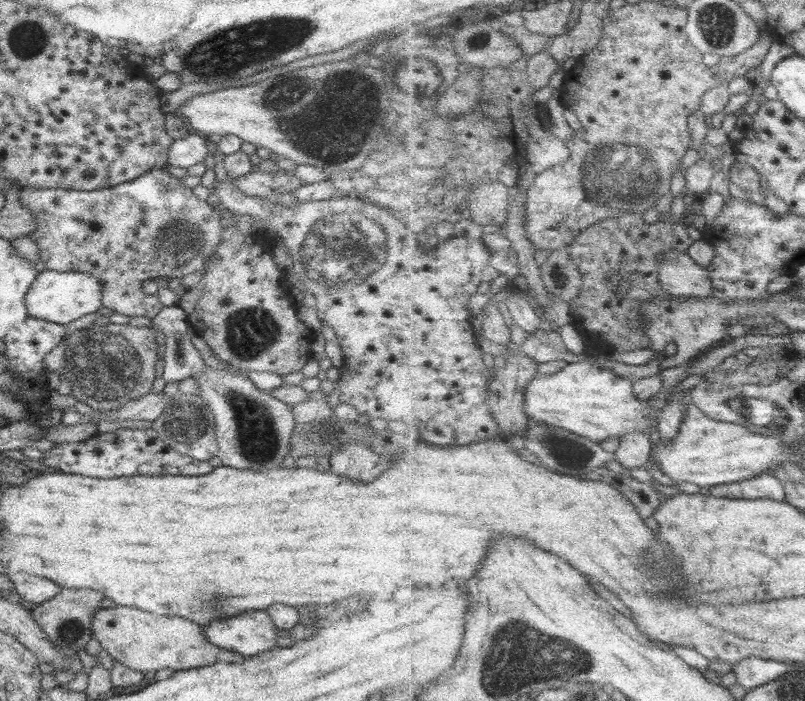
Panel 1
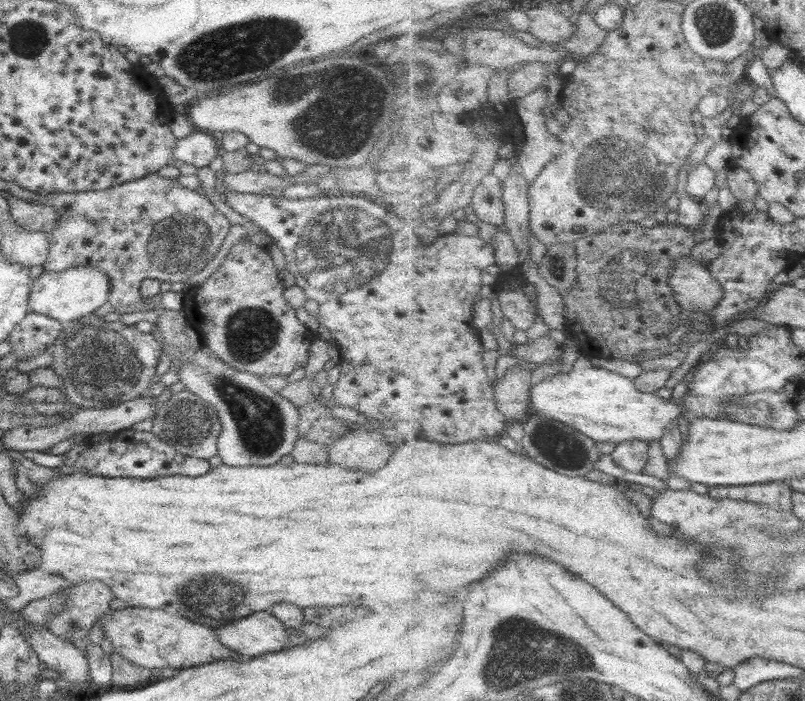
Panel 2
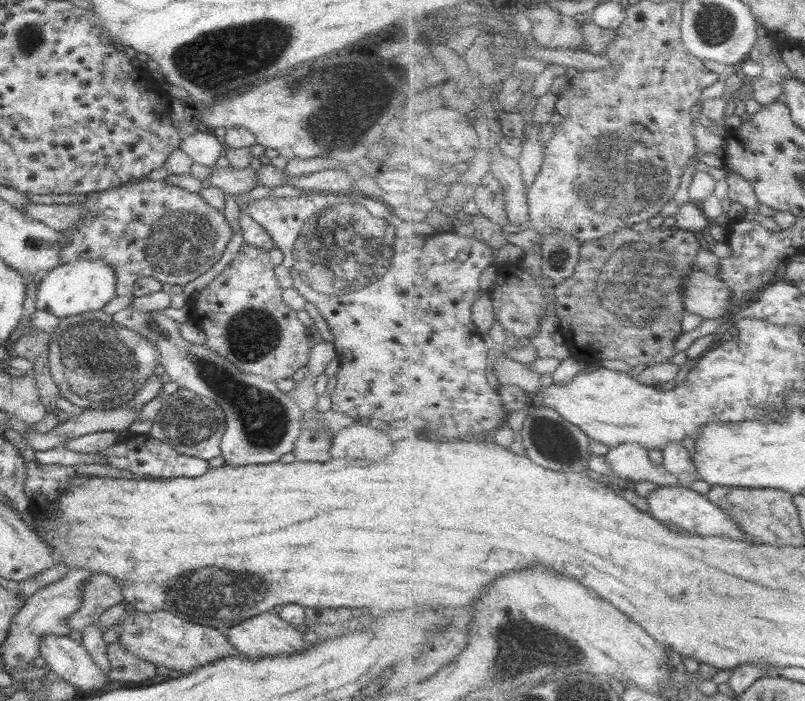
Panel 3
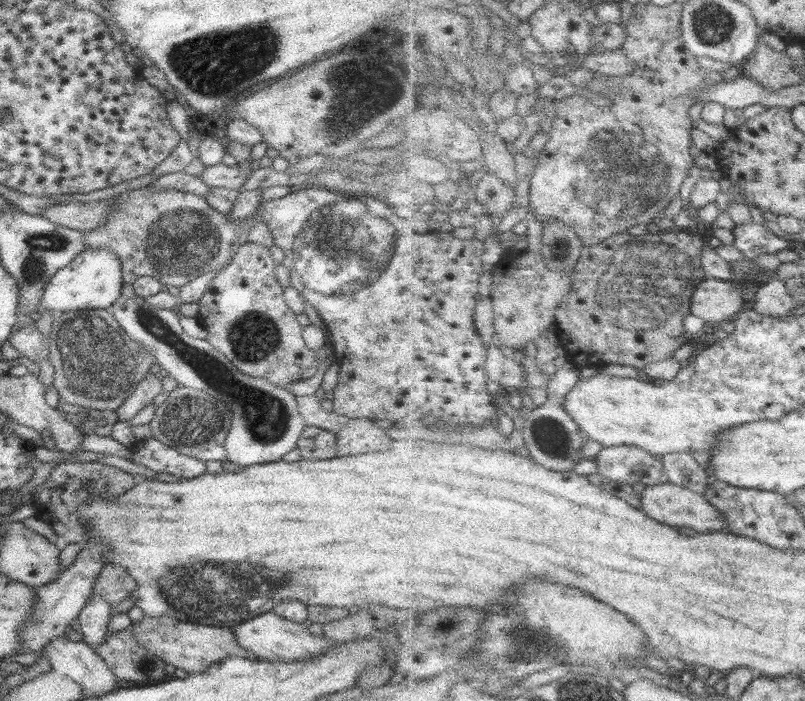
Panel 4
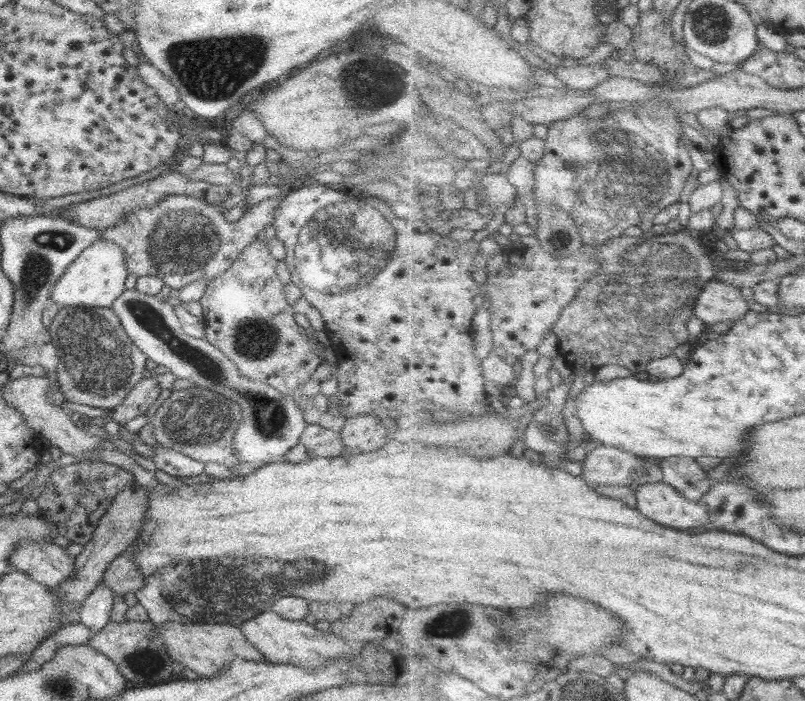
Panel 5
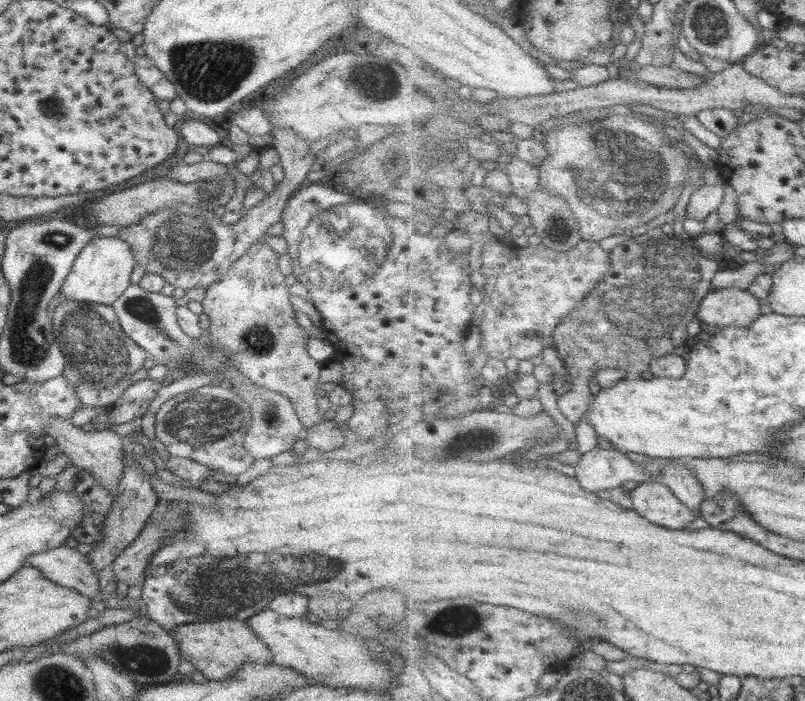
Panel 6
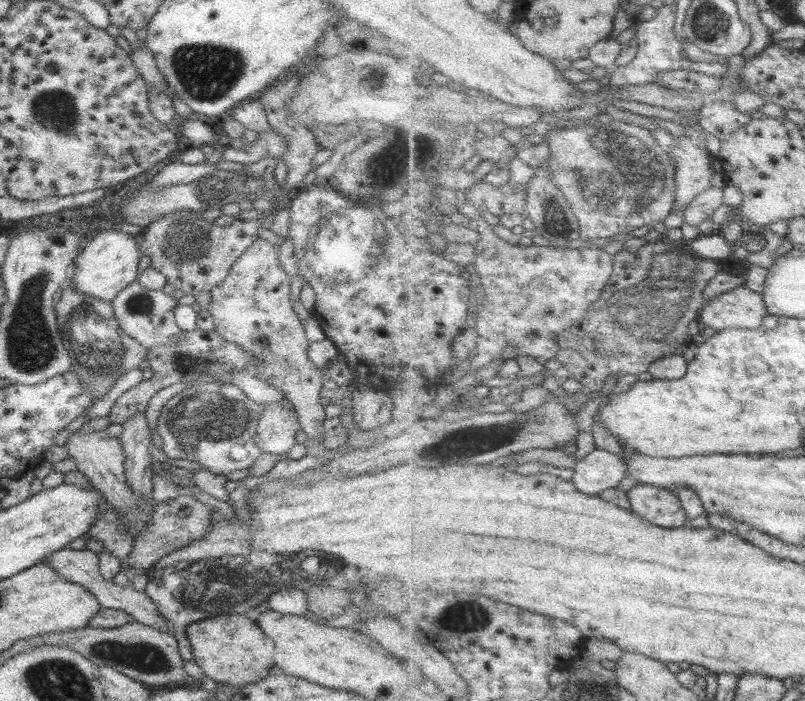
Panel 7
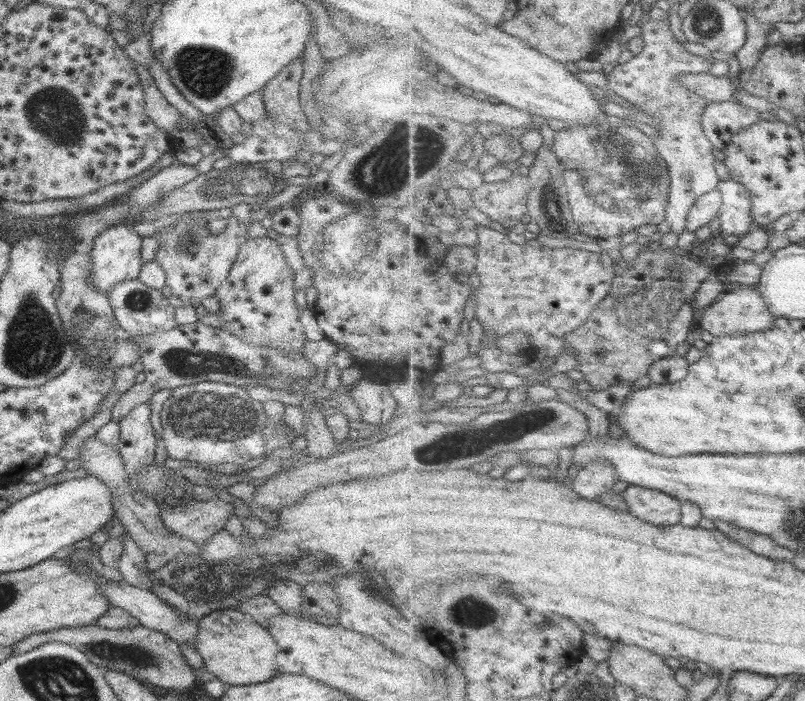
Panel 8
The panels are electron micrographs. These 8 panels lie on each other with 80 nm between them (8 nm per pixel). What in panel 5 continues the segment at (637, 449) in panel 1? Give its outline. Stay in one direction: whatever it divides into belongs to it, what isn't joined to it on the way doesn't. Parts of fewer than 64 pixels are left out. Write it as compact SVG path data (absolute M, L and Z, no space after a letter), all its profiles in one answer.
M599 444L587 454L582 466L583 480L591 488L596 486L641 487L663 481L659 464L645 457L635 456L625 449Z

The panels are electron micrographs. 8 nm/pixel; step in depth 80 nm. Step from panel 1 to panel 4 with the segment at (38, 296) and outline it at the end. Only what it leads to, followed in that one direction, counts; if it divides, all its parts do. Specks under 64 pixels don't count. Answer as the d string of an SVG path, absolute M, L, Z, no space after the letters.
M85 248L69 264L57 269L40 292L41 310L52 310L56 314L77 309L109 309L120 297L121 271L117 257L111 251Z

